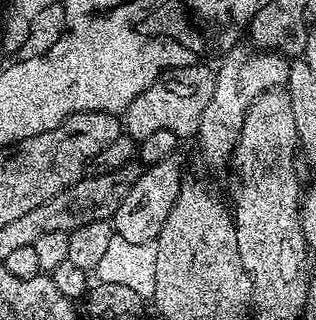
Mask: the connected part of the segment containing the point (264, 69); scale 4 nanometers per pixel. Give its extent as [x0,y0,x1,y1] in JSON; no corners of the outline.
[198,44,290,170]

